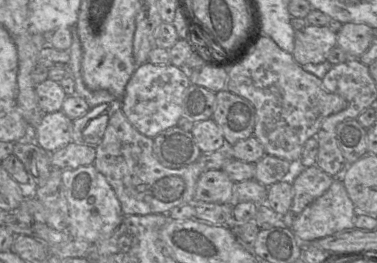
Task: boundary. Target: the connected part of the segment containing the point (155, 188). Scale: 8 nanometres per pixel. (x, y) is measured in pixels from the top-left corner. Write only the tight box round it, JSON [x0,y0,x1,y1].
[93,100,205,216]

